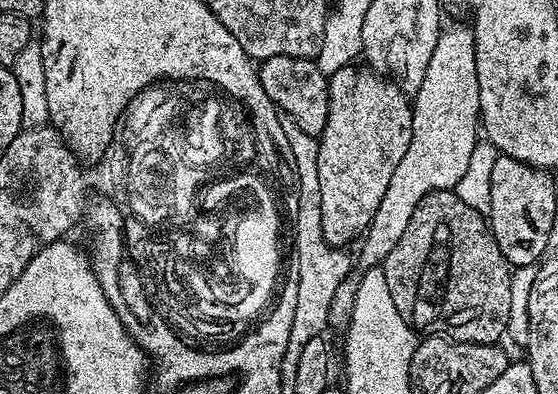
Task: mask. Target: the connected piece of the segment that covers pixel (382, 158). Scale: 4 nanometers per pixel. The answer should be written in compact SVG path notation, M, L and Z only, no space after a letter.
M356 63L348 64L329 77L327 126L323 126L317 141L321 225L323 238L332 248L349 246L353 239L356 241L365 235L390 185L391 174L411 143L413 105L410 97L388 76L380 76L368 66L357 67Z

